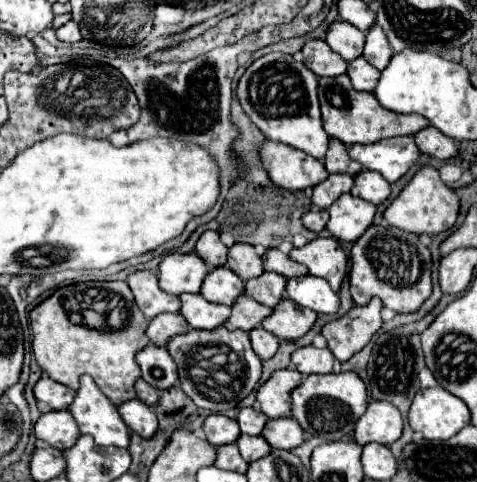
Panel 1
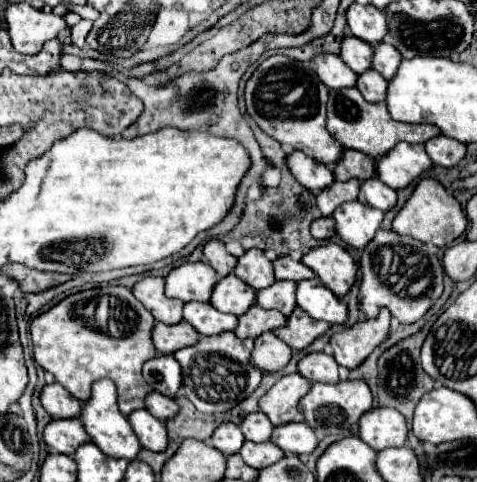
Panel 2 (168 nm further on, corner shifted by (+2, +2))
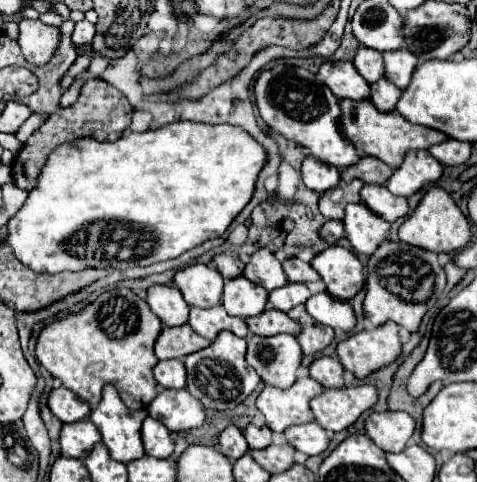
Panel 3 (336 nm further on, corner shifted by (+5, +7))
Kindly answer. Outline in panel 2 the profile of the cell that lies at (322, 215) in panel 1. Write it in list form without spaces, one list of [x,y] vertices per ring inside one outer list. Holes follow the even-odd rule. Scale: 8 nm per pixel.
[[[319,218],[311,224],[311,234],[317,240],[327,240],[335,234],[335,222],[333,218]]]

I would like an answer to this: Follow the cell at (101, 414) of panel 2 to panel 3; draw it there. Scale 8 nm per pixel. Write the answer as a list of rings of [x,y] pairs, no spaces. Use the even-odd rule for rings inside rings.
[[[106,383],[102,389],[102,399],[100,403],[90,411],[90,421],[96,425],[96,429],[102,435],[102,443],[108,447],[108,453],[112,459],[128,463],[134,459],[140,459],[144,455],[144,447],[140,441],[140,425],[146,419],[146,409],[142,411],[130,411],[126,405],[122,405],[122,399],[118,397],[118,391],[112,383]]]

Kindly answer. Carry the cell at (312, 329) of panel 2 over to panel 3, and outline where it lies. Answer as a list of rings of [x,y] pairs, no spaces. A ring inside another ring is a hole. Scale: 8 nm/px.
[[[304,305],[294,307],[288,315],[302,325],[302,331],[300,331],[298,335],[294,335],[294,337],[296,337],[296,341],[300,343],[304,355],[312,355],[312,353],[324,349],[324,347],[334,339],[334,329],[330,329],[328,325],[322,325],[322,323],[314,321],[314,319],[306,313]]]

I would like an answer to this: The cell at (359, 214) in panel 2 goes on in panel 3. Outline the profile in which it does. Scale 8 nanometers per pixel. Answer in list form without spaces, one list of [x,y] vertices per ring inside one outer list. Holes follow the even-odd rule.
[[[350,203],[344,211],[344,233],[352,243],[356,253],[370,255],[380,241],[386,239],[390,223],[382,217],[376,217],[364,203]]]

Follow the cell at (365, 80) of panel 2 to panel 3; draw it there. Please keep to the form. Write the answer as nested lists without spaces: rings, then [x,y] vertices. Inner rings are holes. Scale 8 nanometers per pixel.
[[[384,77],[378,79],[376,83],[370,83],[370,101],[376,105],[378,111],[392,111],[396,107],[398,93],[402,91]]]

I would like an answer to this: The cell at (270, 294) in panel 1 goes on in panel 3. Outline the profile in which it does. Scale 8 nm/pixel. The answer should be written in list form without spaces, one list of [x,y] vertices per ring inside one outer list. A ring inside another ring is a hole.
[[[286,283],[284,287],[268,293],[268,303],[274,309],[280,309],[280,311],[288,313],[292,307],[304,303],[306,297],[310,297],[310,291],[304,283]]]

